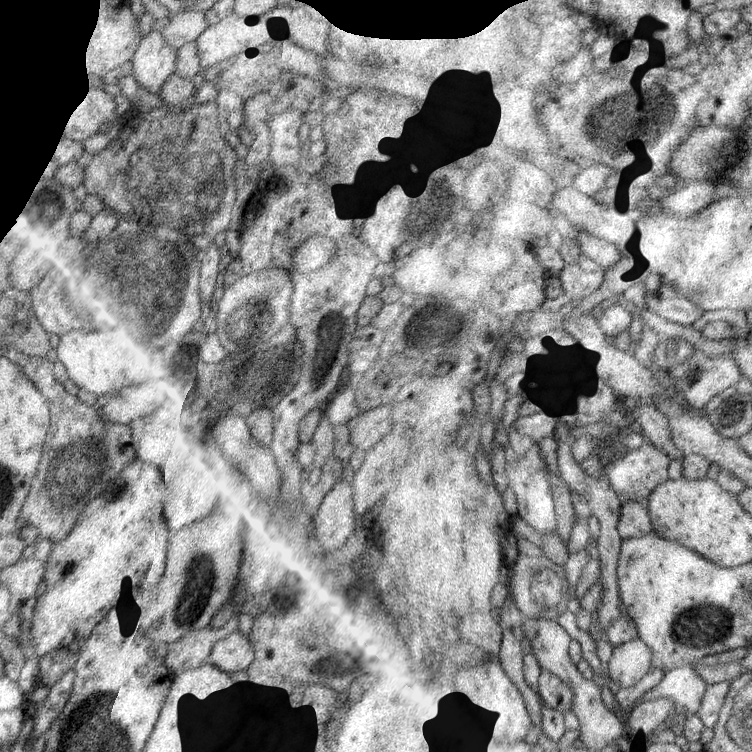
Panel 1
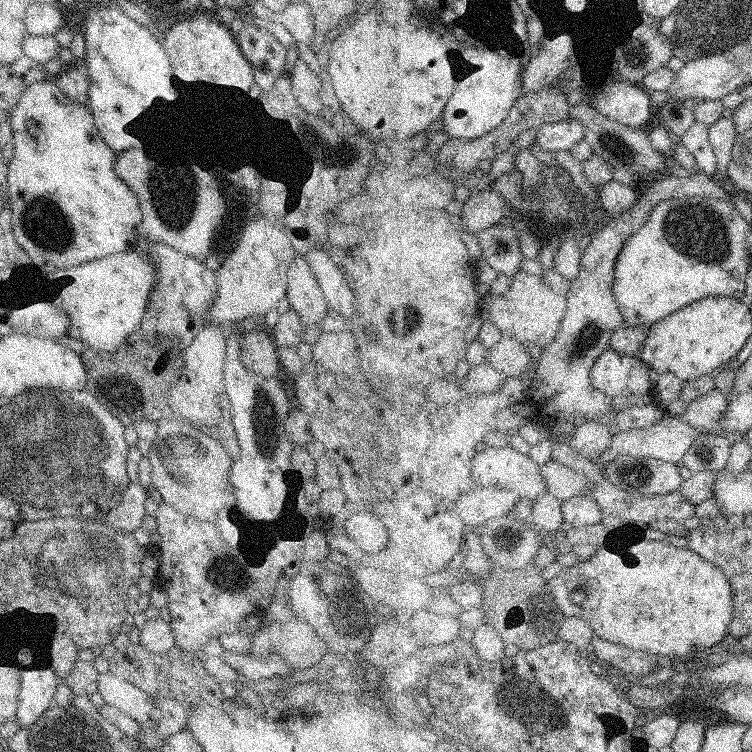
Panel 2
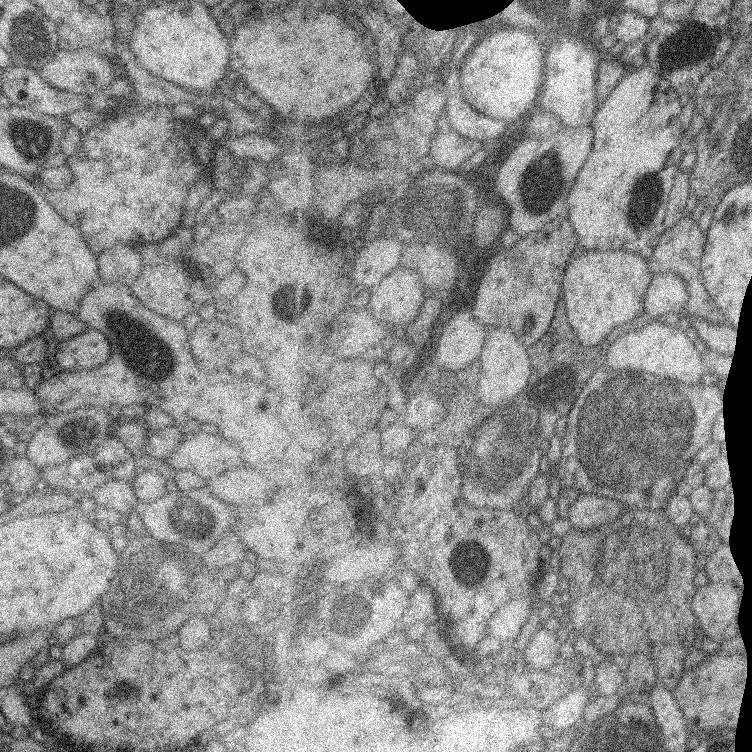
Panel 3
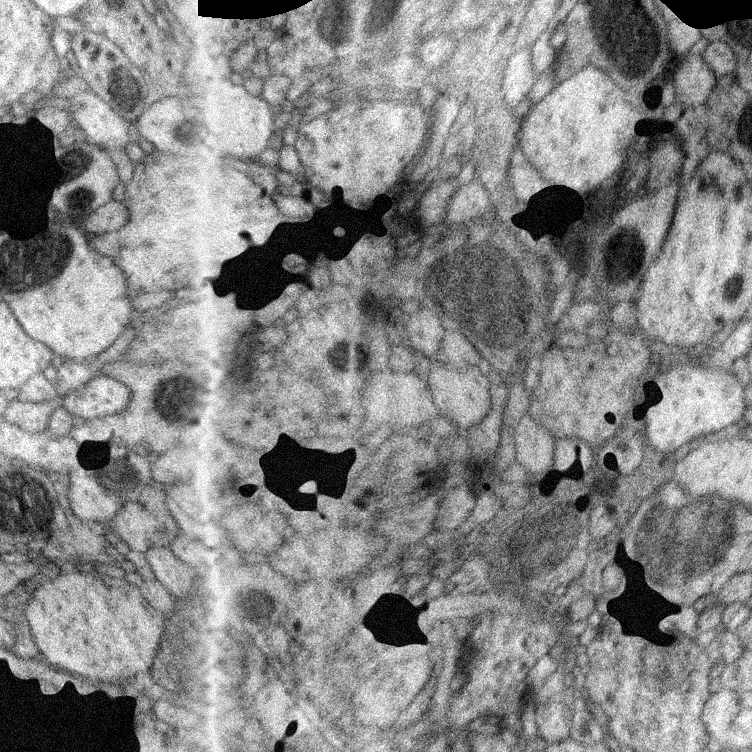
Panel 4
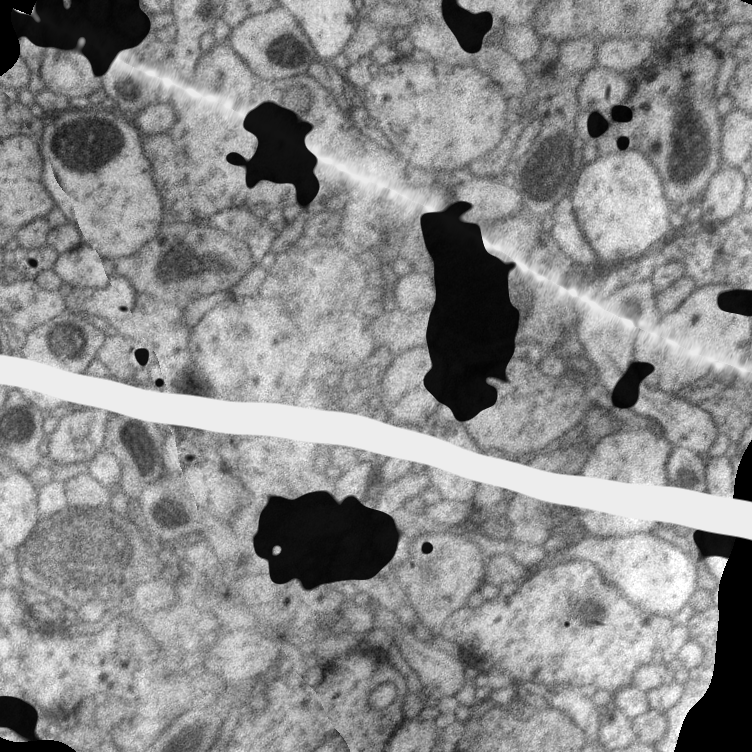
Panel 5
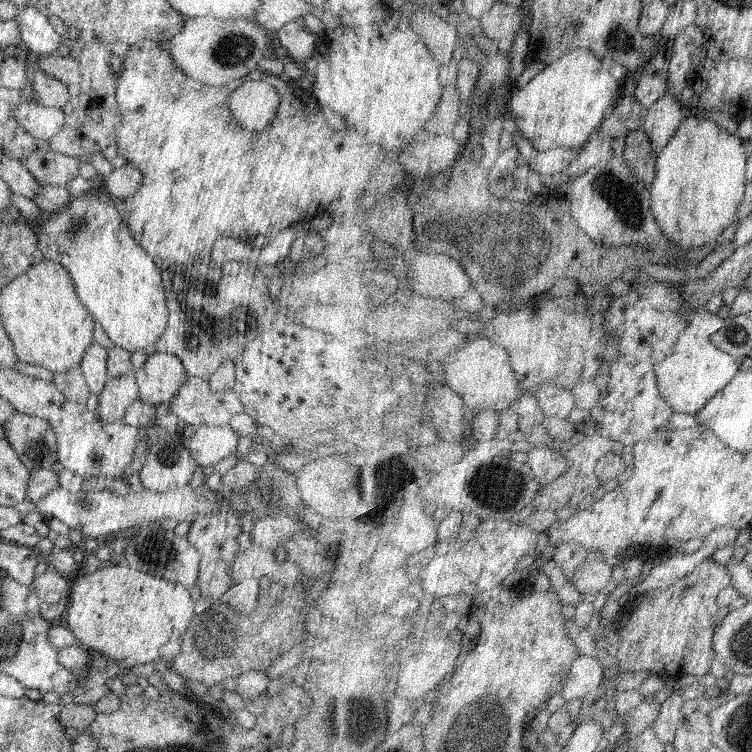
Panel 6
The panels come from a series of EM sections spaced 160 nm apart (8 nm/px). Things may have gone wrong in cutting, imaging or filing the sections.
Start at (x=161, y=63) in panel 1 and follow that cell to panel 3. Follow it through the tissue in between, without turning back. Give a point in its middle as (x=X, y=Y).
(x=663, y=703)

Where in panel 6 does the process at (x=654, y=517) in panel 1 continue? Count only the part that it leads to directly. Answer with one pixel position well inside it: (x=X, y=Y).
(x=42, y=318)

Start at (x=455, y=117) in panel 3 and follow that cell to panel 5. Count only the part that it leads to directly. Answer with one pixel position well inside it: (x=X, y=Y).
(x=565, y=231)

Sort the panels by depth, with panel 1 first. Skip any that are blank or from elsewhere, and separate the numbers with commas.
1, 2, 3, 4, 5, 6

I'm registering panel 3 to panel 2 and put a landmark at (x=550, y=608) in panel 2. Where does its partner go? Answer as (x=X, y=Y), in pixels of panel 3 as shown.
(x=133, y=583)

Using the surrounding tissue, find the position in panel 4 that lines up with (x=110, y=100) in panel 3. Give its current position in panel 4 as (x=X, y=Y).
(x=189, y=158)

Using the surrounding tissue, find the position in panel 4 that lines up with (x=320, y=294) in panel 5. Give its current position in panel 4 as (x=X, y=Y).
(x=341, y=349)

